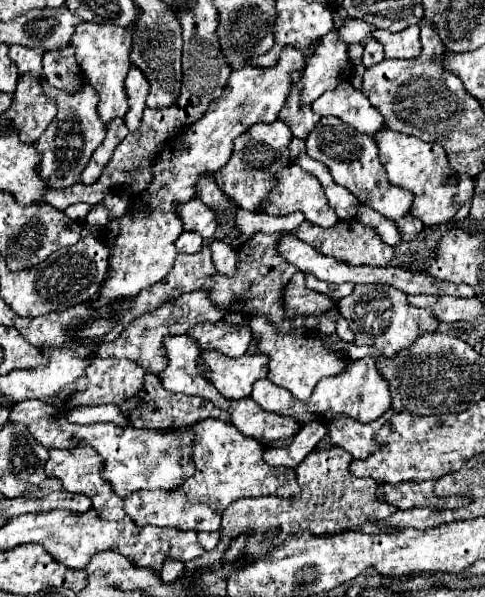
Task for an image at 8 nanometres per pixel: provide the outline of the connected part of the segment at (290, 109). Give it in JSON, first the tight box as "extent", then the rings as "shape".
{"extent":[279,75,319,139],"shape":[[[295,75],[295,89],[289,93],[287,97],[287,103],[283,107],[283,111],[279,113],[279,119],[287,123],[287,127],[291,129],[291,133],[297,137],[297,139],[305,139],[311,129],[319,123],[319,115],[315,115],[311,111],[311,107],[307,109],[299,109],[299,97],[295,97],[295,93],[299,93],[299,75]]]}

